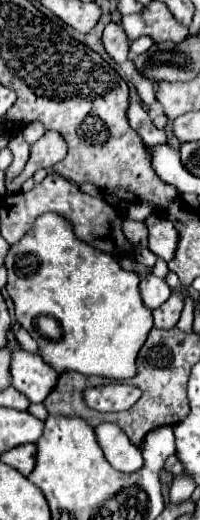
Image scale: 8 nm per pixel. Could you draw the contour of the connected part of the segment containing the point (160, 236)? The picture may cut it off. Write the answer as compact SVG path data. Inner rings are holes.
M151 214L145 222L149 228L149 250L159 258L163 258L165 262L169 262L179 242L177 228L167 218L161 218L159 214Z

